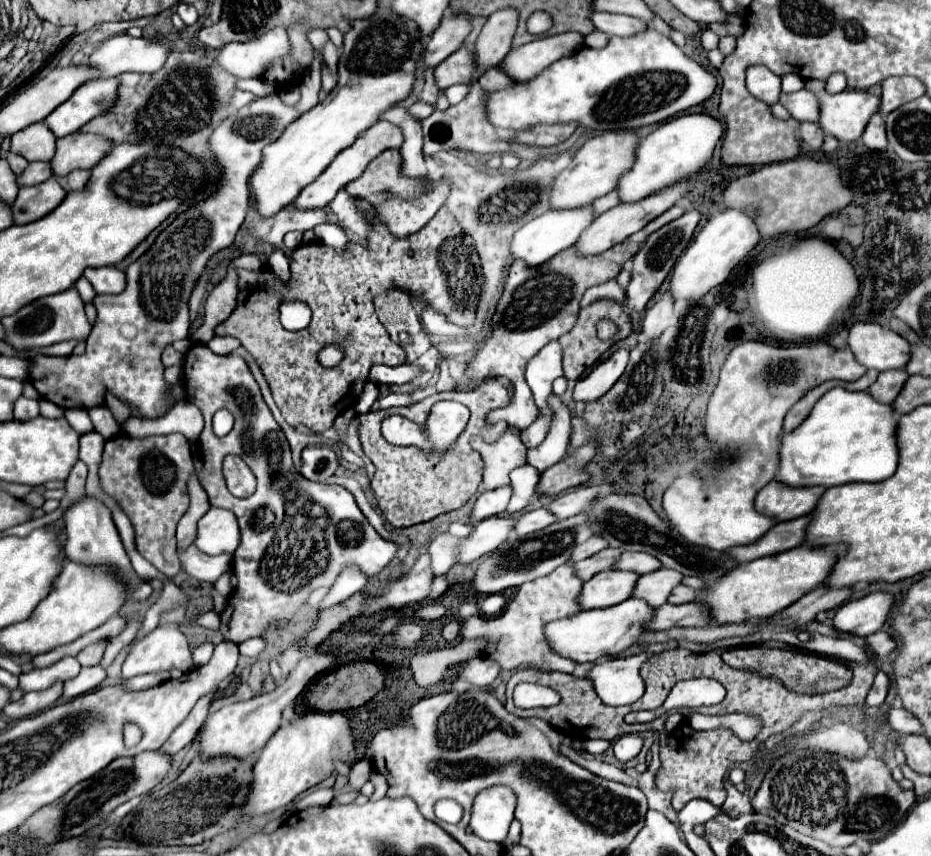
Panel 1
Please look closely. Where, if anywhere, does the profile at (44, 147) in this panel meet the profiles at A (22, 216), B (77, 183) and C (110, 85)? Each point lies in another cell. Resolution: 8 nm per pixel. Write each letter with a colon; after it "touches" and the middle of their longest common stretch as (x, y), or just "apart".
A: apart
B: apart
C: touches (49, 129)

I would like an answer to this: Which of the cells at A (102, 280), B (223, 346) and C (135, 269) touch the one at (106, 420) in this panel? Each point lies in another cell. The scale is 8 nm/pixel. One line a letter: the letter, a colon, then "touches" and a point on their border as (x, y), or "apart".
A: apart
B: apart
C: touches (95, 407)

